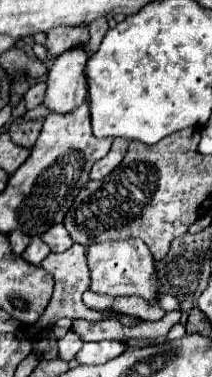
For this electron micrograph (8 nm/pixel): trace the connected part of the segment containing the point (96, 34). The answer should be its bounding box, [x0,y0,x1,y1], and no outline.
[88,17,108,51]

